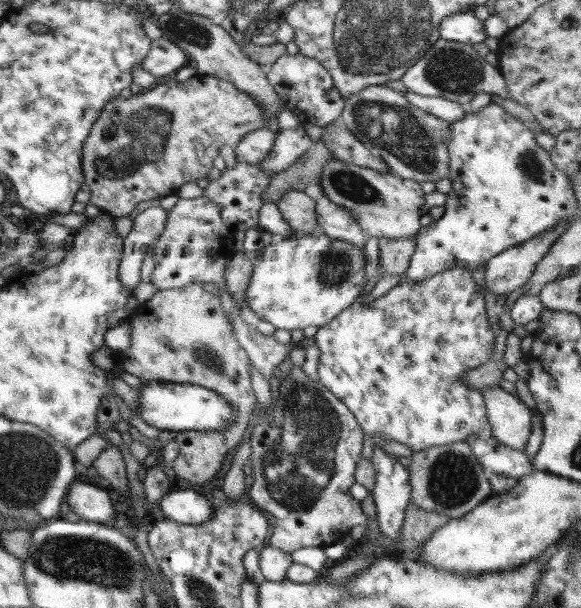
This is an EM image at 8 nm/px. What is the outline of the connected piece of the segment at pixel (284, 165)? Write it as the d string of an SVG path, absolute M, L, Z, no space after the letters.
M304 123L298 128L281 129L278 131L272 152L266 160L259 163L260 167L262 171L270 173L271 178L282 171L286 172L312 144L313 141L304 129Z

